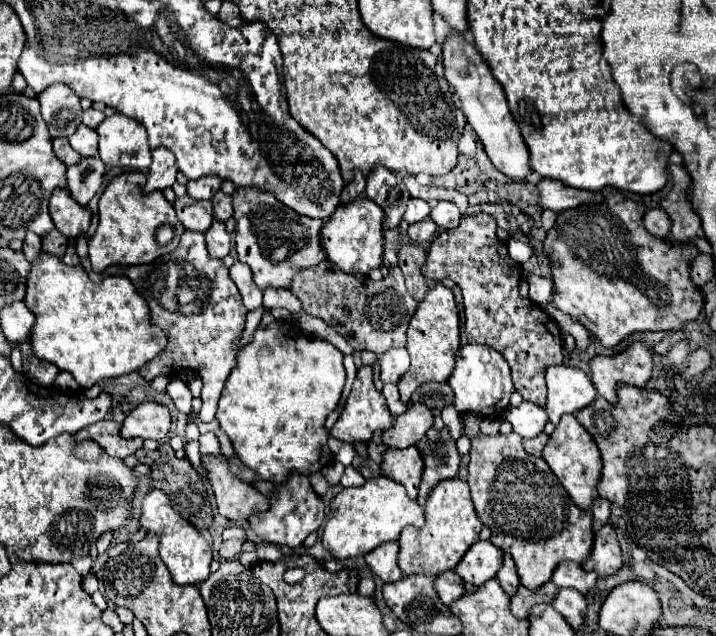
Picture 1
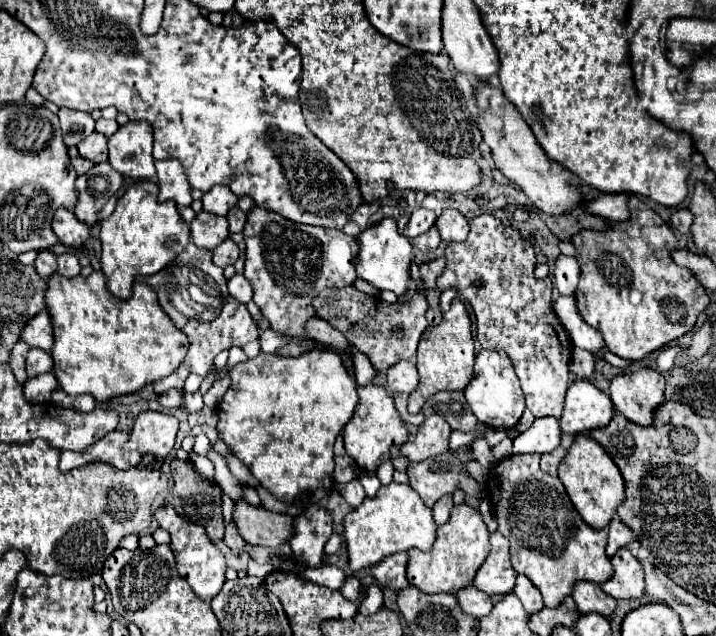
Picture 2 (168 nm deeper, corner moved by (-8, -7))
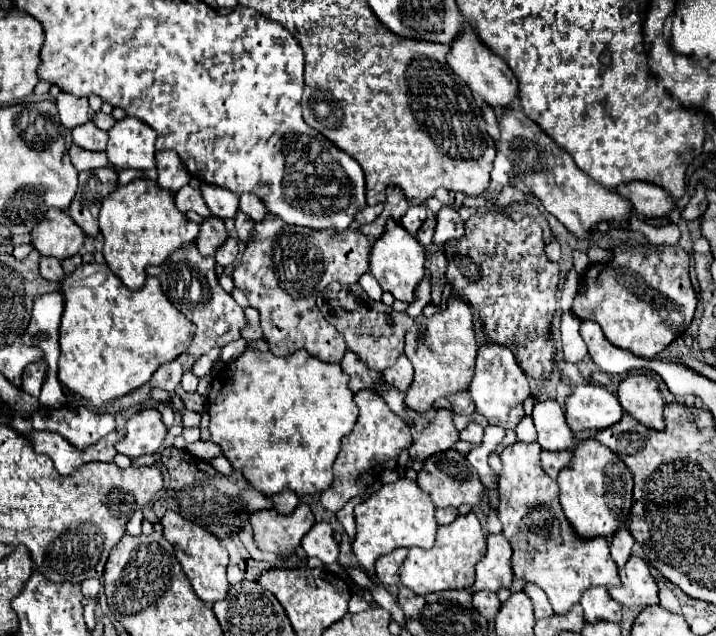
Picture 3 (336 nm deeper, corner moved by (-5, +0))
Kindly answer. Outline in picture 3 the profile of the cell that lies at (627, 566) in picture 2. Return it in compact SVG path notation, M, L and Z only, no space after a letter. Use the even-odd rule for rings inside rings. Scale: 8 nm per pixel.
M630 556L628 564L618 570L622 586L610 588L610 596L622 606L652 606L658 604L658 584L648 570L648 564Z

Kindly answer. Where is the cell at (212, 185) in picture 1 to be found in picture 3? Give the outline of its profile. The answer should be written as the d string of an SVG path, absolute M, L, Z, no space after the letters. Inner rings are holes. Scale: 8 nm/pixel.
M202 184L200 190L214 216L218 216L222 220L234 218L234 214L238 212L238 196L234 192L222 190L220 186L210 186L210 184Z

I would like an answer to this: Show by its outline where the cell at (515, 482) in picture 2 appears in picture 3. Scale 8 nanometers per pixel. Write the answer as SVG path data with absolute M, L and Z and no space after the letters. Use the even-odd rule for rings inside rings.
M514 442L510 446L504 448L504 452L500 454L502 460L502 472L500 472L500 482L498 482L498 490L500 490L500 508L498 508L498 518L504 526L502 534L506 536L506 540L512 544L514 556L512 556L512 570L518 578L522 578L524 582L536 584L540 586L546 596L550 598L550 604L554 608L556 614L566 614L566 610L570 610L570 606L578 604L582 594L588 588L594 586L620 586L620 576L616 570L616 564L610 556L610 548L608 548L608 540L606 538L592 538L592 540L584 540L578 538L572 530L572 526L568 524L562 506L558 502L558 484L556 480L550 480L550 476L542 470L540 466L540 452L542 448L538 444L526 444L526 442Z

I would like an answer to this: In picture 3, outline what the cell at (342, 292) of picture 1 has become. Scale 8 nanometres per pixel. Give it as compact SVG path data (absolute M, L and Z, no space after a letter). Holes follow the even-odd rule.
M356 284L356 286L330 286L326 288L318 300L318 310L324 314L324 318L338 328L338 332L344 336L348 348L358 354L358 358L372 370L386 370L390 368L398 356L404 354L404 334L412 326L414 318L410 318L406 312L396 312L392 306L386 306L384 302L374 302L368 298L368 294Z

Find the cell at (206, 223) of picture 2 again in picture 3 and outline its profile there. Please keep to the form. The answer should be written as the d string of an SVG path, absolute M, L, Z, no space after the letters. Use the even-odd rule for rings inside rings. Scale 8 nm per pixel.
M206 218L200 226L200 234L196 238L196 246L202 256L214 256L214 250L226 242L228 232L224 228L224 222L220 218Z

